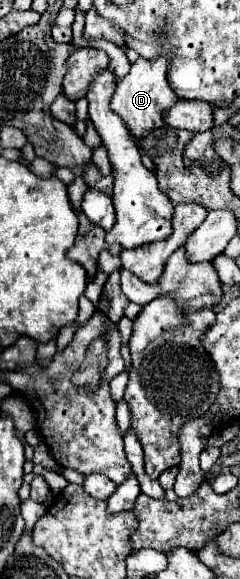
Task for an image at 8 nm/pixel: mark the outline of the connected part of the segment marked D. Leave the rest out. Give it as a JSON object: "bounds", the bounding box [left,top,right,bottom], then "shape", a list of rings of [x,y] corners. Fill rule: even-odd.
{"bounds":[111,51,177,139],"shape":[[[161,51],[161,55],[157,55],[155,59],[139,57],[131,65],[131,71],[117,83],[117,89],[111,97],[111,109],[127,123],[127,127],[135,139],[137,139],[137,135],[141,137],[145,131],[161,127],[163,111],[169,109],[177,101],[177,95],[167,81],[169,63],[171,63],[169,51]]]}

